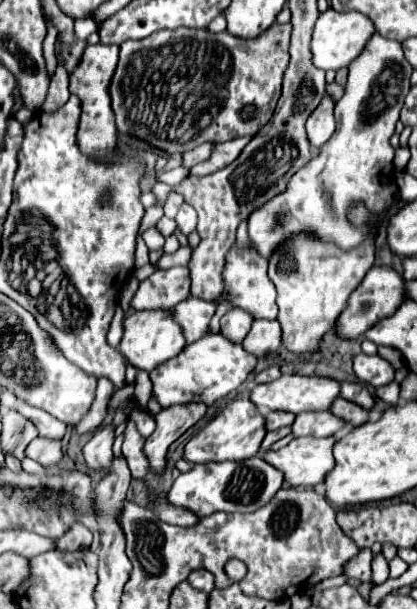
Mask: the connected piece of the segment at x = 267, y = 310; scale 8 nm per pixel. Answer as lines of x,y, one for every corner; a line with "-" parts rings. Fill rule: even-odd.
234,243
232,249
228,251
228,255
226,255
226,267
222,271
224,291
218,297
216,305
222,303
222,301
229,301
231,307
238,307
238,309
244,307
254,319
275,320
278,314
276,288
274,283
270,283
270,277
268,277
266,271
268,271
268,261
262,259
262,255
258,255
254,251
254,243
248,243
244,247
240,247
238,243

